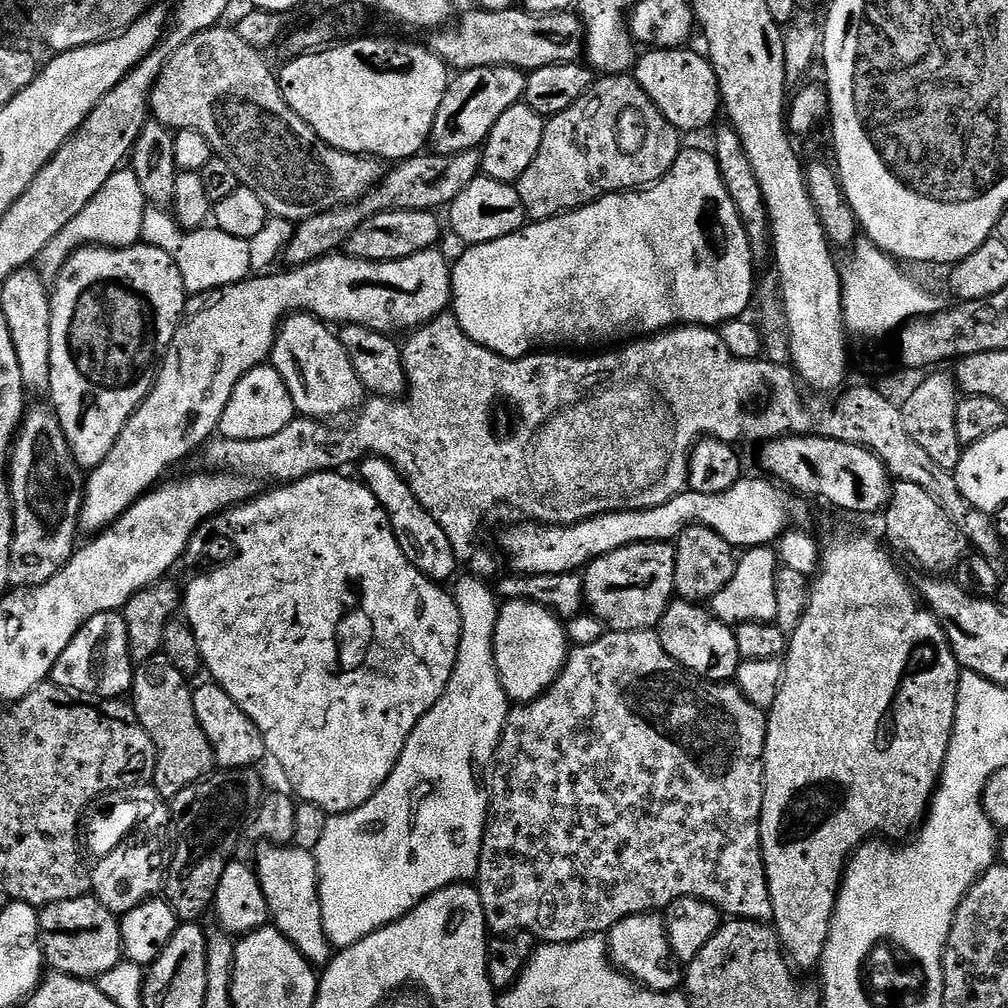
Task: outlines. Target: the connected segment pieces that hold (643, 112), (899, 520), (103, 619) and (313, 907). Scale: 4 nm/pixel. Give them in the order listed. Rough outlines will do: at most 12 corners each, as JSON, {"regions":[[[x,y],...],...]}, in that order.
{"regions":[[[631,75],[545,123],[536,222],[658,184],[681,133]],[[893,487],[889,538],[928,574],[952,574],[970,544],[926,490]],[[97,611],[51,683],[100,698],[131,693],[127,619]],[[265,848],[254,871],[276,931],[309,964],[334,944],[315,855]]]}

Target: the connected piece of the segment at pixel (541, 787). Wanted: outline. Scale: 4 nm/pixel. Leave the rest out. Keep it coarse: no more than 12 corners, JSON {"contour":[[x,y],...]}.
{"contour":[[655,631],[508,713],[478,891],[772,920],[765,709]]}

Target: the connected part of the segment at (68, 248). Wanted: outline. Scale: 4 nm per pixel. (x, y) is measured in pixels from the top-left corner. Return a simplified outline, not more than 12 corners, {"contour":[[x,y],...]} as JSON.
{"contour":[[115,172],[42,250],[45,277],[80,248],[141,243],[150,201]]}

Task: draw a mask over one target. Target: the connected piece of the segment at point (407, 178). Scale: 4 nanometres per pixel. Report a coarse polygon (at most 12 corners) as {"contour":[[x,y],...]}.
{"contour":[[476,150],[399,161],[381,205],[451,206],[481,175]]}

